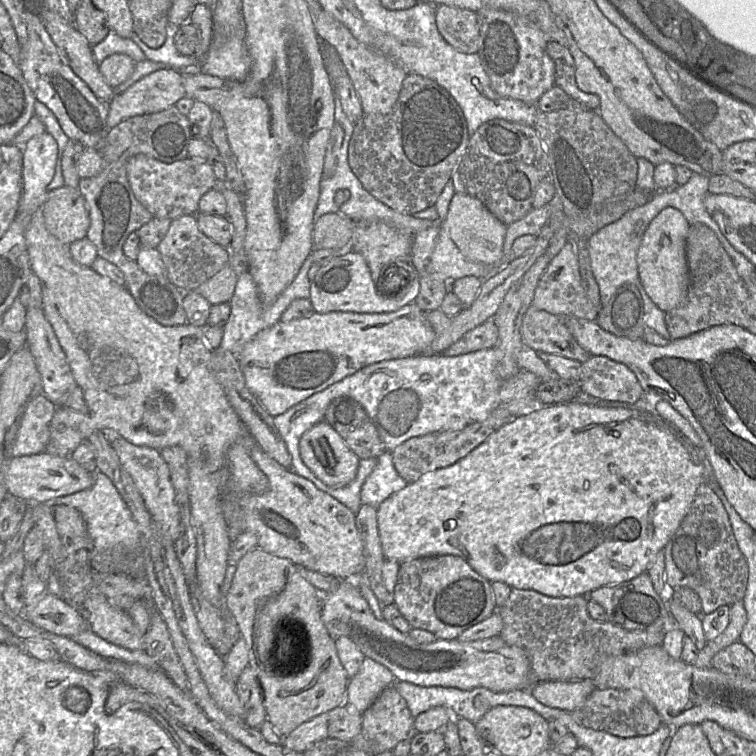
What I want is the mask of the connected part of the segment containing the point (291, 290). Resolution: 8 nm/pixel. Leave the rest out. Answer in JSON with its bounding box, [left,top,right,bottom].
[219,254,313,355]

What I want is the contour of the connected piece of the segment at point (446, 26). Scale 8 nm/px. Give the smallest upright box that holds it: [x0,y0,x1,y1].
[435,4,480,54]

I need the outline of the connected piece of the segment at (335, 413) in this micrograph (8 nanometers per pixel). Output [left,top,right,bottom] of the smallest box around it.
[324,396,386,459]

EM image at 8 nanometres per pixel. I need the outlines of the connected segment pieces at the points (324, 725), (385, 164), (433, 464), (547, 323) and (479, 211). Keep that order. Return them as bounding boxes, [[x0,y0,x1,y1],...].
[[281,713,328,752],[348,73,468,215],[391,406,513,483],[520,305,591,363],[443,192,507,264]]

